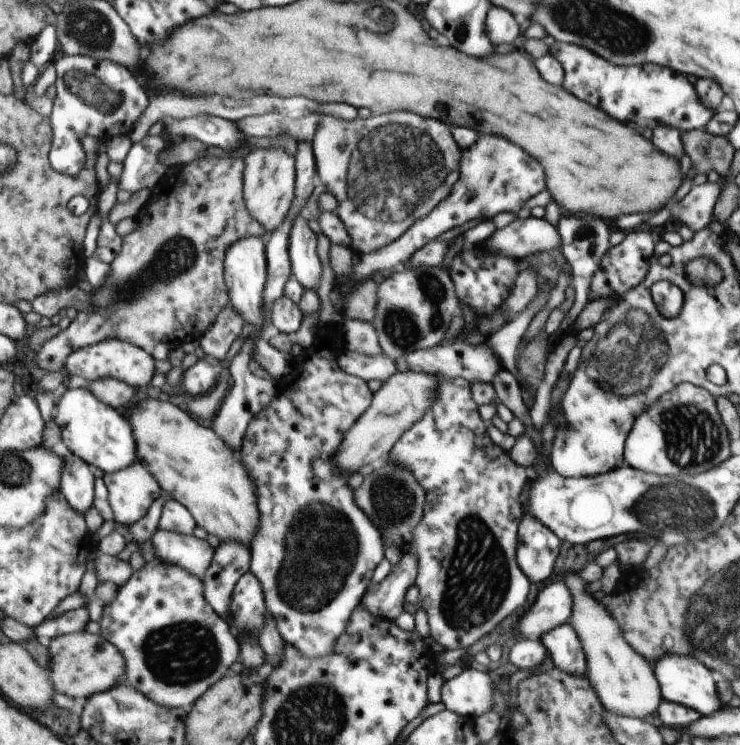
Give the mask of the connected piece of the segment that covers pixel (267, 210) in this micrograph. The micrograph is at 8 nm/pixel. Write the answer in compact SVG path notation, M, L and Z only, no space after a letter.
M253 148L243 156L243 198L251 216L265 226L267 233L276 231L293 201L293 158L283 150L269 148Z

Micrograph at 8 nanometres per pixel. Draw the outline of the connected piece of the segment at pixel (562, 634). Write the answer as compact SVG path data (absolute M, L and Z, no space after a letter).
M568 622L560 627L553 628L546 635L542 635L539 642L551 657L551 663L556 668L569 672L571 676L586 674L584 653L581 642Z

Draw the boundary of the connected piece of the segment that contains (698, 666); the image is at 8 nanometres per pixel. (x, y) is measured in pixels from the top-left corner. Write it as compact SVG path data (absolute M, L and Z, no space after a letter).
M665 655L651 665L653 675L659 682L661 697L672 704L684 705L697 712L700 717L713 716L724 707L717 695L713 672L709 671L700 661L691 656Z

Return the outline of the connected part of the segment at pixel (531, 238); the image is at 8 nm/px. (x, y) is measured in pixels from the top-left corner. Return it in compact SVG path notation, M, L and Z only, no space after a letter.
M544 218L514 219L507 226L495 230L489 239L477 246L488 249L489 254L511 256L521 261L535 252L557 250L561 247L556 226L549 225Z

